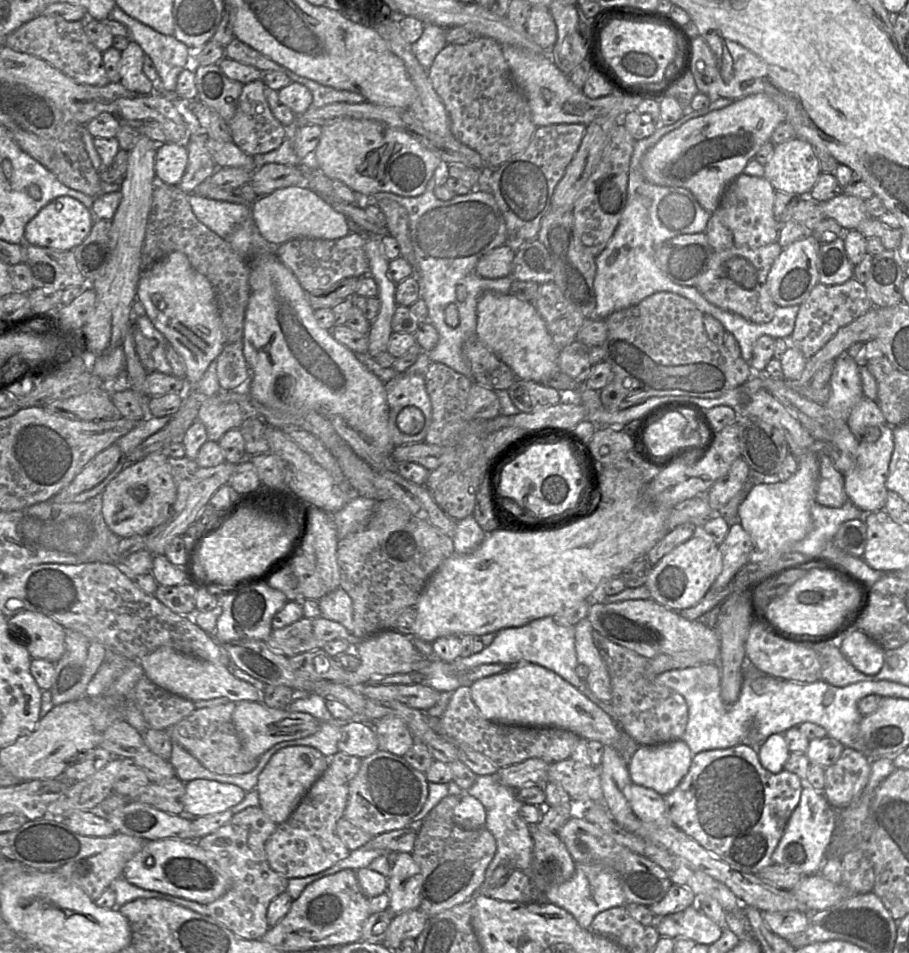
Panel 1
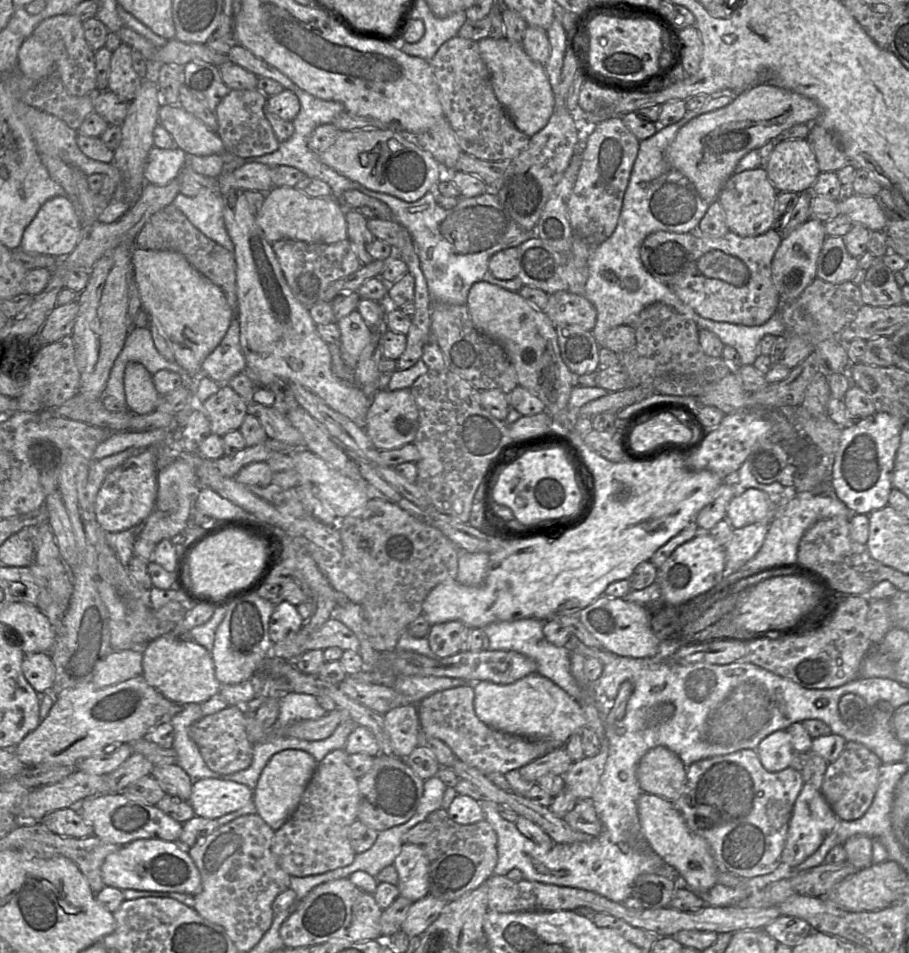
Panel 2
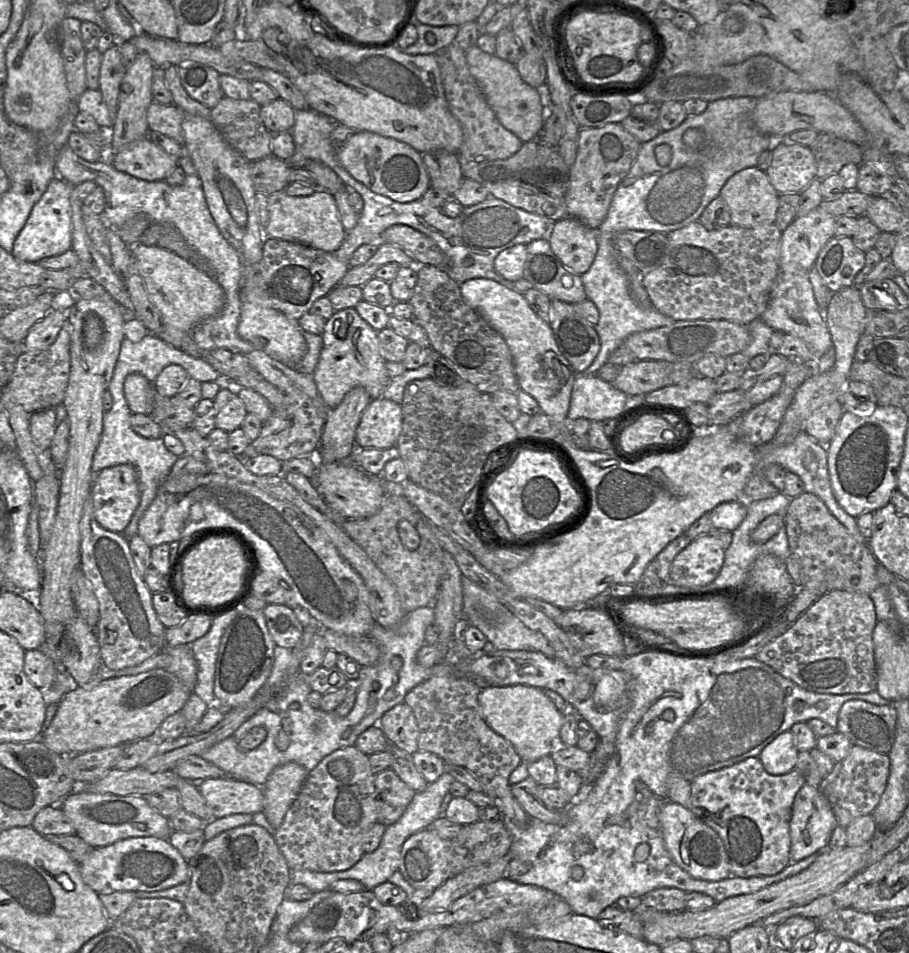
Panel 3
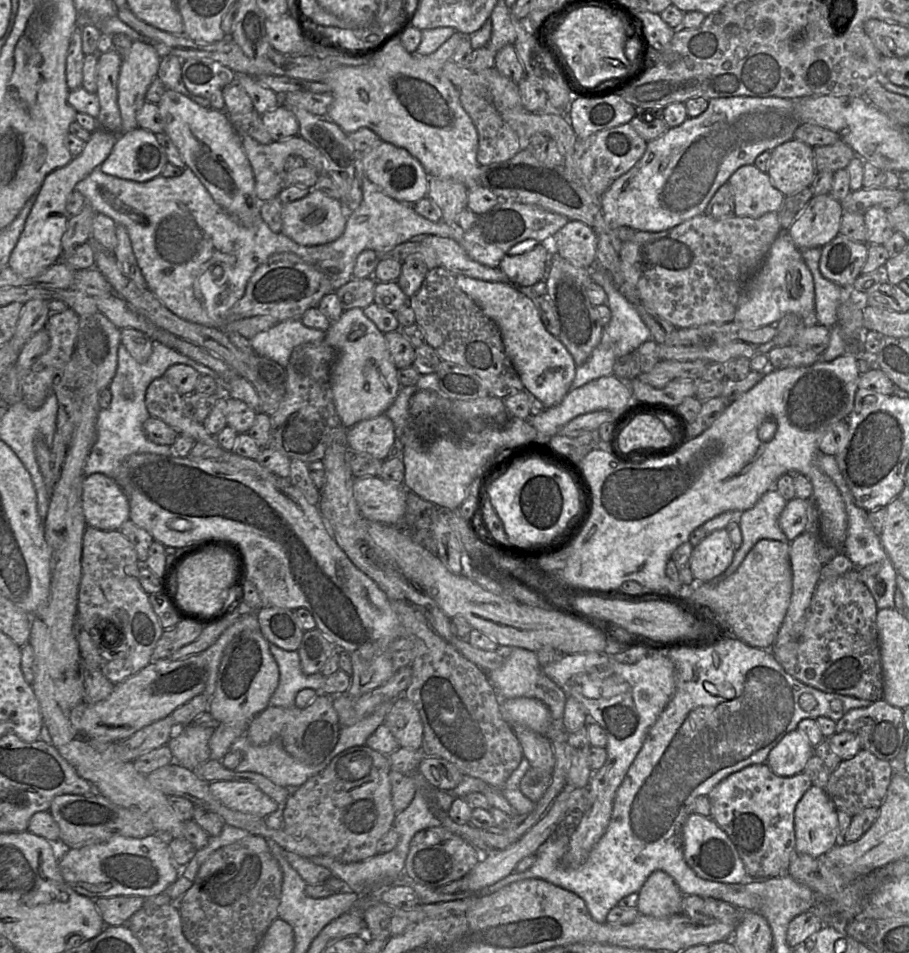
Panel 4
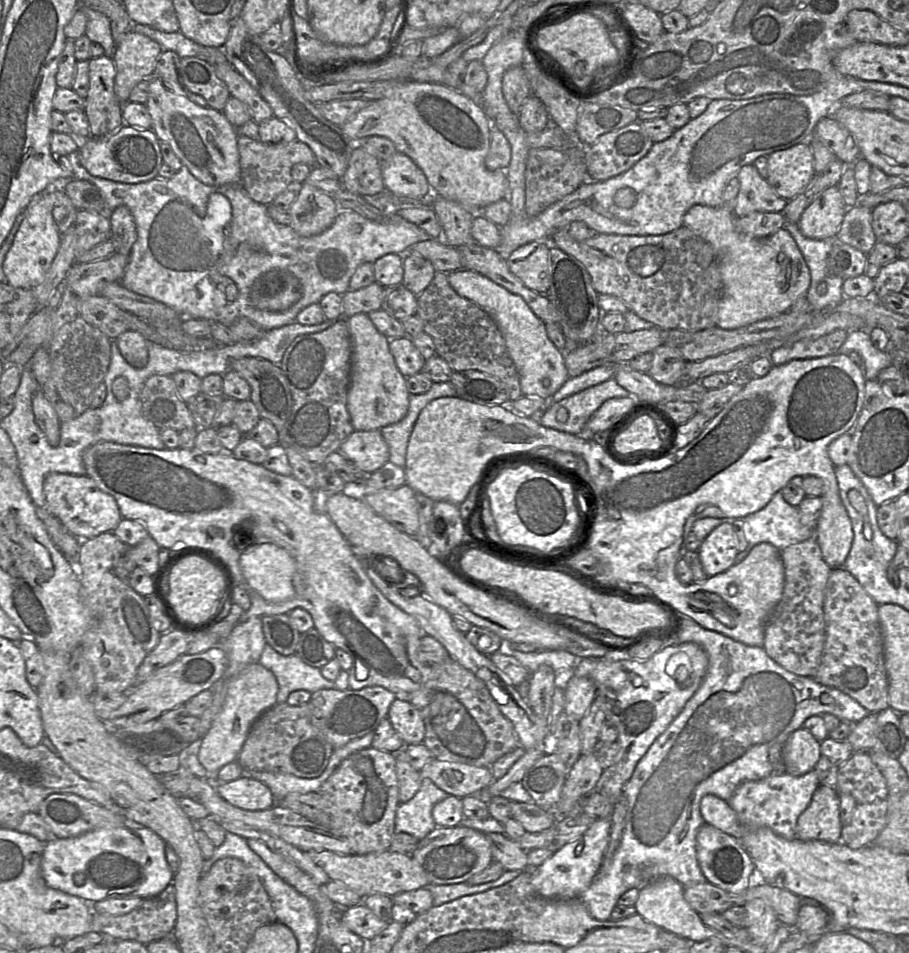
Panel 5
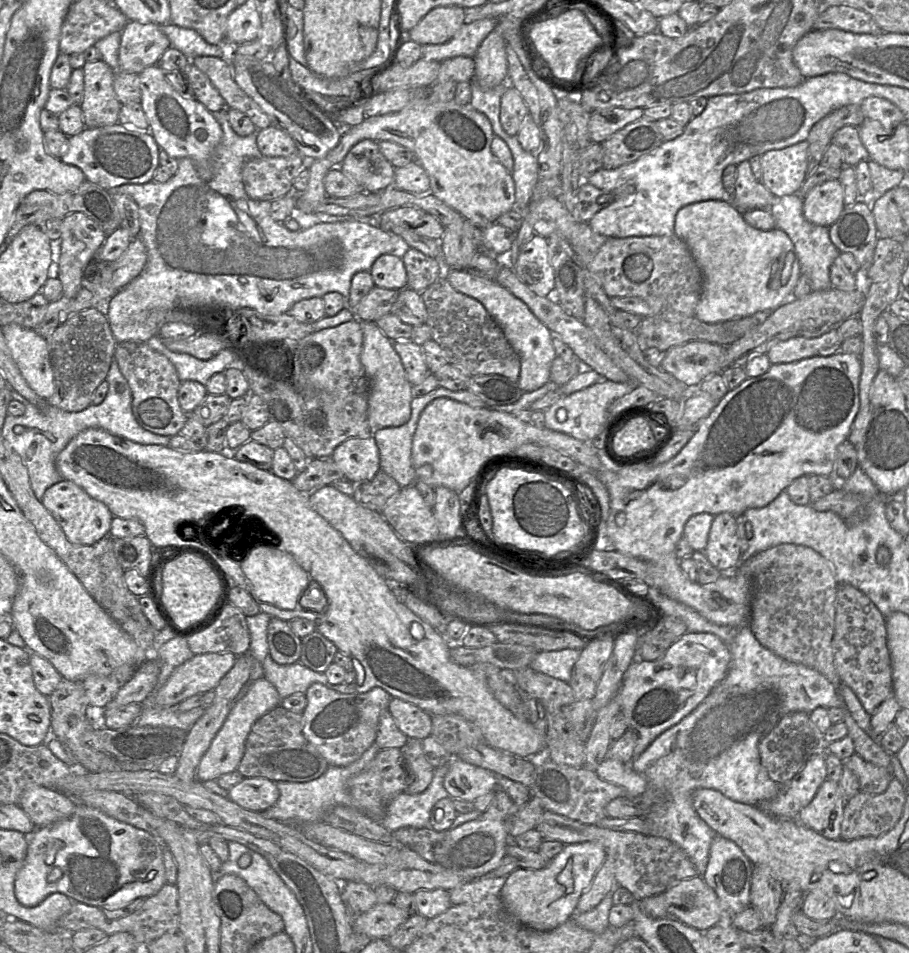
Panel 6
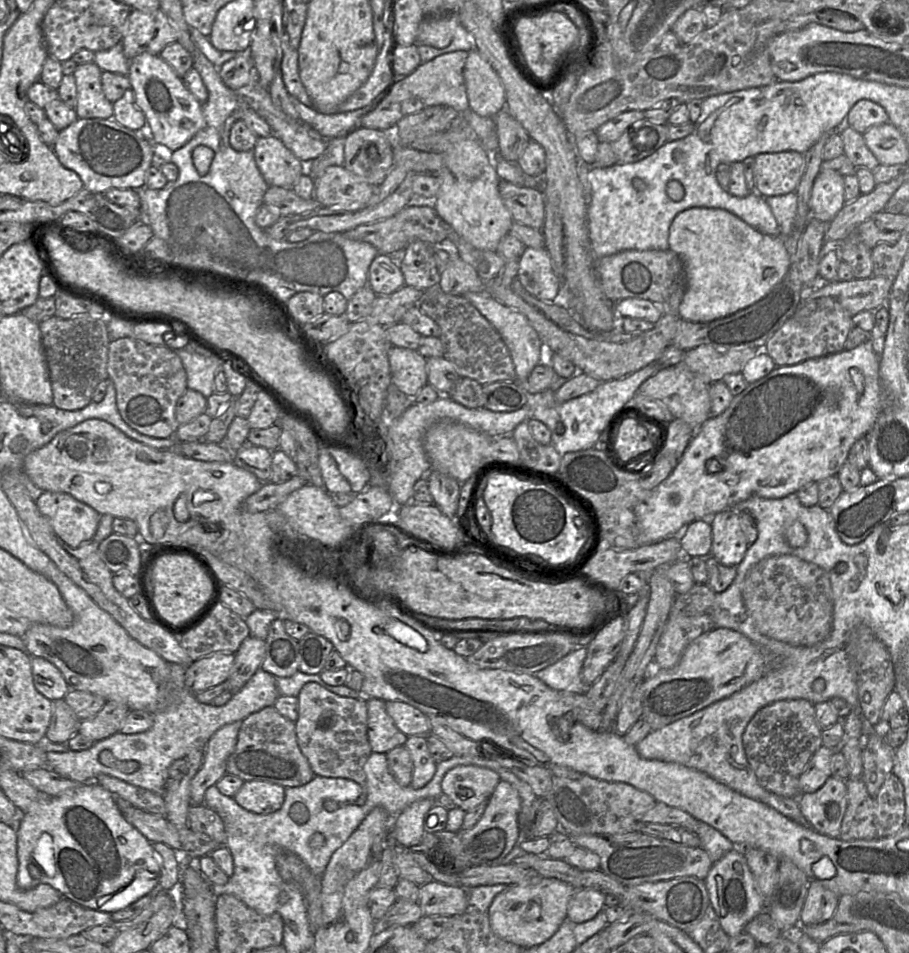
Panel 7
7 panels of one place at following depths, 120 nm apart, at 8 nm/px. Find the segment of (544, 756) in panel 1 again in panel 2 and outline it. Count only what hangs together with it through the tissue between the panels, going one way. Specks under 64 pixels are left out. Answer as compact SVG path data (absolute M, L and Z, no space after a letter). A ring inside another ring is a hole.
M458 686L435 692L417 704L420 728L427 735L443 741L457 759L484 774L499 772L505 775L533 760L560 748L552 740L528 739L495 730L483 723L474 710L475 692L471 686Z

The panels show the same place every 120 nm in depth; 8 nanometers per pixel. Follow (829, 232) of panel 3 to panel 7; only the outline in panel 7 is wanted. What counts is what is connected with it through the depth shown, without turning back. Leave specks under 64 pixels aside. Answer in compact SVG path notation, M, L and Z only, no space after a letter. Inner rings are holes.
M830 169L820 170L809 202L811 217L829 223L845 203L844 176Z

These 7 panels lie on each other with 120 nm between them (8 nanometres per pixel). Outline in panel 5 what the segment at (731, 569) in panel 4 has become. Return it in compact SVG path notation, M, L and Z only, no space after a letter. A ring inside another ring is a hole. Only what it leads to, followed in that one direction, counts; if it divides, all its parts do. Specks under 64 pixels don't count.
M781 491L775 493L764 508L746 516L742 520L747 547L743 552L738 552L735 564L744 560L750 550L759 543L766 542L782 550L792 544L815 537L815 529L808 528L801 523L798 508L787 503Z

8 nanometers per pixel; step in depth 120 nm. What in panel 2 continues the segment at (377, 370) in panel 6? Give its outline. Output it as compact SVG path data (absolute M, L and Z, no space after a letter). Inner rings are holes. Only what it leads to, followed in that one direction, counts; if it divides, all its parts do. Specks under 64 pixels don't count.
M357 310L334 322L341 334L339 343L341 358L348 368L354 370L363 349L371 339L372 330Z

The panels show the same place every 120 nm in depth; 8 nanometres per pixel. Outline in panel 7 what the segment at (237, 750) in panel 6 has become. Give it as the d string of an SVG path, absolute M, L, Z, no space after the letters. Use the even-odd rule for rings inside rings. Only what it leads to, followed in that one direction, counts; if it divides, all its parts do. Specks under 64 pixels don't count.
M242 721L226 724L208 740L203 762L190 783L191 805L204 804L205 791L226 773L226 764L233 753Z

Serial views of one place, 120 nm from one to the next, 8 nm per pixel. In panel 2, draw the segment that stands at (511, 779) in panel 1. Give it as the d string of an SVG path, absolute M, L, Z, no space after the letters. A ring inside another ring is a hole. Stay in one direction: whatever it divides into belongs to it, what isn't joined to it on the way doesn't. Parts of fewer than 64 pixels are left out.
M560 747L547 755L531 761L519 768L521 776L534 784L537 779L546 774L564 775L574 761L564 747Z

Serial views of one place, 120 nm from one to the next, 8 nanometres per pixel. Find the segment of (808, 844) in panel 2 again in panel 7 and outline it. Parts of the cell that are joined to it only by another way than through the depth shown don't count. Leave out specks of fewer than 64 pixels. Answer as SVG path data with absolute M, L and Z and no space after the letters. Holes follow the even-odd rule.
M830 776L817 791L801 794L798 805L812 829L837 838L847 807L846 781Z

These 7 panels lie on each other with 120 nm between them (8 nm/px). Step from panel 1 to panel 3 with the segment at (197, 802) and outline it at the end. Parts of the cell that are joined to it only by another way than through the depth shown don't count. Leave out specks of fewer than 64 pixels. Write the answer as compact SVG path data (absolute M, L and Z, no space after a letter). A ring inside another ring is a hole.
M208 778L197 786L215 819L263 812L264 793L254 784L234 778Z

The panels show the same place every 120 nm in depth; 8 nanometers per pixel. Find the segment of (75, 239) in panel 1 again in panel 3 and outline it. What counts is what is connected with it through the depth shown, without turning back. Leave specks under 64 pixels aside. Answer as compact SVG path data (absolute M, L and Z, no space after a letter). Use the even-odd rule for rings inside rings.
M55 177L30 216L13 245L12 255L19 261L38 263L44 258L58 256L72 248L72 221L70 196L72 185L61 177Z

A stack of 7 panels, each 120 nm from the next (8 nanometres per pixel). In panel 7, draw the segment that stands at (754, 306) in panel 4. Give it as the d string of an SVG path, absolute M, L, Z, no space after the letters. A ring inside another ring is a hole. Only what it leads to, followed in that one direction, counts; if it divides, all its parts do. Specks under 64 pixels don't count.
M695 207L679 213L673 220L669 230L669 249L675 252L683 262L687 276L687 289L679 306L678 316L691 322L710 322L724 318L739 310L747 308L764 298L784 278L790 267L790 257L785 247L783 237L769 236L751 227L731 212L718 208Z

